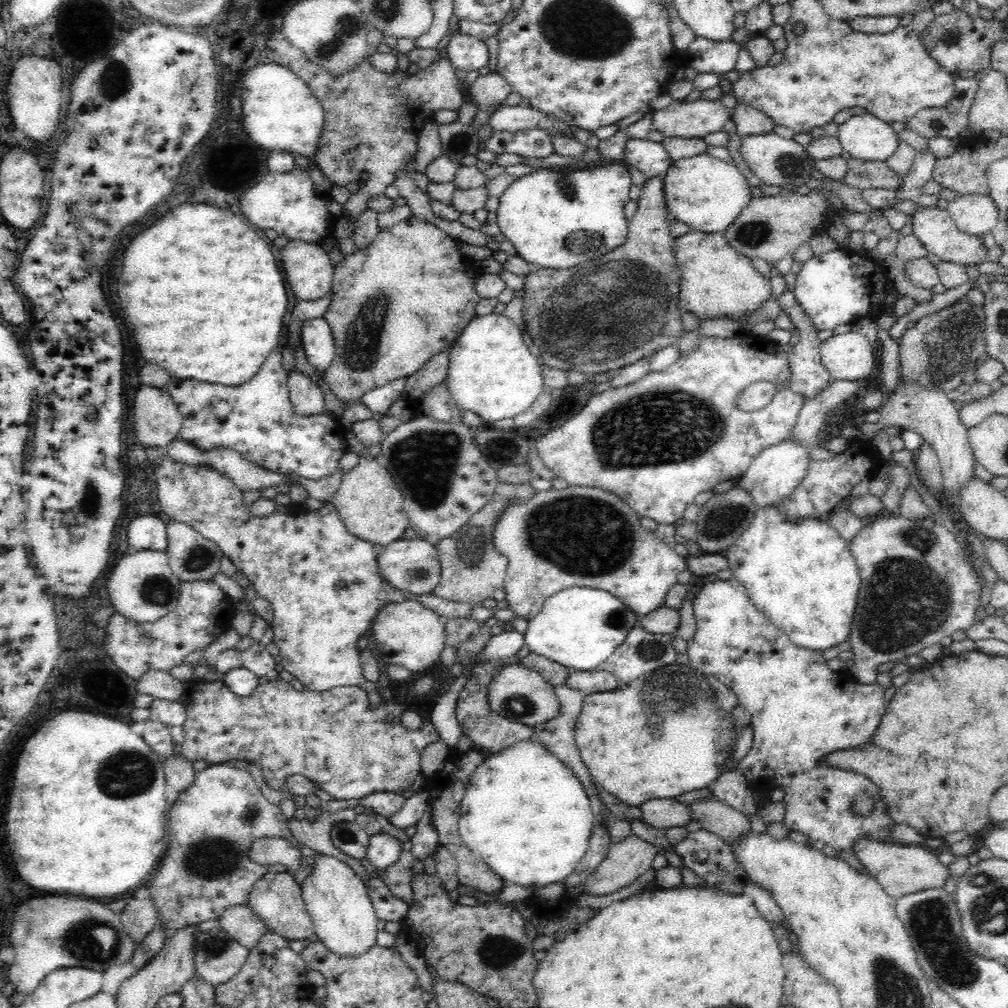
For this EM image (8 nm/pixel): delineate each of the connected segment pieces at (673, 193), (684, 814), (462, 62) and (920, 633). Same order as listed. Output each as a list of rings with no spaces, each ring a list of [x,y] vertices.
[[[708,153],[675,160],[663,178],[663,191],[667,209],[676,220],[689,224],[694,231],[721,233],[742,212],[742,208],[750,202],[751,184],[745,179],[741,170],[731,163],[726,163]]]
[[[674,797],[651,799],[638,808],[642,812],[640,820],[658,830],[685,827],[692,818],[689,806],[676,802]]]
[[[455,33],[445,50],[449,61],[460,73],[478,70],[488,64],[486,41],[469,34]]]
[[[883,510],[879,516],[865,521],[862,528],[855,534],[852,540],[848,541],[848,549],[850,554],[854,557],[854,562],[858,568],[858,575],[860,575],[860,586],[858,586],[858,596],[856,596],[856,608],[854,608],[854,616],[852,616],[852,624],[850,624],[850,632],[848,632],[848,640],[850,642],[851,650],[854,653],[854,665],[848,671],[854,676],[855,684],[872,684],[876,681],[876,666],[892,661],[896,663],[902,660],[904,656],[916,655],[923,648],[932,645],[938,645],[942,638],[951,636],[956,630],[963,630],[966,632],[969,628],[974,626],[976,622],[976,609],[979,606],[981,587],[979,578],[972,570],[972,566],[966,561],[964,549],[956,541],[956,538],[946,527],[943,527],[939,521],[933,517],[920,518],[914,520],[913,518],[906,518],[900,514],[892,514]]]

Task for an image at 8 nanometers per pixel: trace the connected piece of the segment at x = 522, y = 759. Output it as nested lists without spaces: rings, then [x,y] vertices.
[[[538,740],[517,742],[503,751],[487,754],[471,774],[459,813],[459,834],[471,852],[482,859],[502,882],[536,888],[563,882],[585,855],[594,828],[590,800],[576,779],[556,755]]]

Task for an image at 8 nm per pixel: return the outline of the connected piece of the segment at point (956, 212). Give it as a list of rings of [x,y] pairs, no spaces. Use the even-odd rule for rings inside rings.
[[[958,195],[947,204],[954,225],[958,230],[974,236],[981,236],[996,226],[998,209],[990,195]]]

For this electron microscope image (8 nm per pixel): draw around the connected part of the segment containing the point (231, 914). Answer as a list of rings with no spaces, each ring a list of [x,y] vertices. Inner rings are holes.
[[[248,904],[226,908],[217,920],[218,927],[226,931],[228,937],[248,950],[259,945],[264,933],[270,931],[266,923],[252,912]]]

